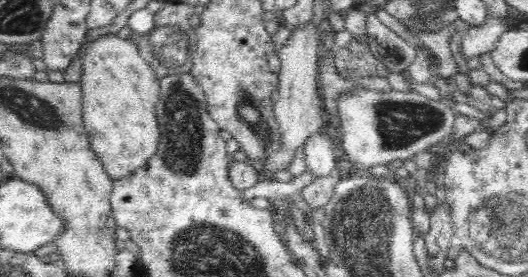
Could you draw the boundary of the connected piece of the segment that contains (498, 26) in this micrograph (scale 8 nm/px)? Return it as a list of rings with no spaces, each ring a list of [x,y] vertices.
[[[489,17],[480,27],[469,28],[461,41],[461,51],[459,51],[461,57],[468,62],[471,57],[490,53],[491,49],[495,49],[499,35],[509,29],[511,29],[509,22],[493,17]]]

